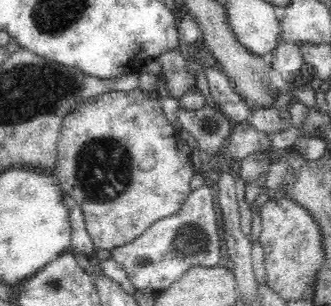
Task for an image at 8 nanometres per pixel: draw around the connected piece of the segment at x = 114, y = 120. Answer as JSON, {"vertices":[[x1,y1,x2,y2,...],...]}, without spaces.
{"vertices":[[139,87,124,92,107,92,97,97,92,97,81,101,77,109,67,113,62,119,61,131,58,134,57,155,56,155,56,171,57,177,60,178,60,186,62,191,70,195,77,205,81,206,85,225,88,235,92,238,96,250,113,250,118,246,127,245,135,238,140,237,145,229,153,222,159,221,161,218,169,217,179,211,179,208,184,204,187,196,191,193,189,181,193,177,193,173,197,172,196,153,189,147,187,142,179,136,178,130,171,125,163,114,162,101,159,99,151,98]]}

